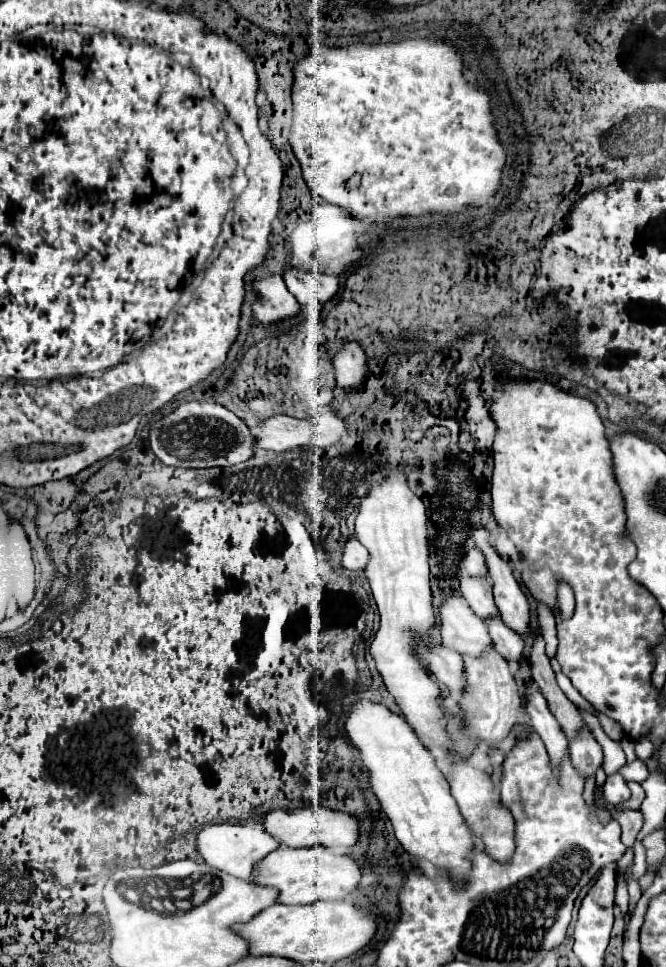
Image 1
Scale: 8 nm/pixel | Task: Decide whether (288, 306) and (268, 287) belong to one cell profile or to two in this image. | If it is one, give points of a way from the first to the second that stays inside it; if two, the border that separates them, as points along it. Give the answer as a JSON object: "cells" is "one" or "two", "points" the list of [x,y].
{"cells":"one","points":[[282,296]]}

